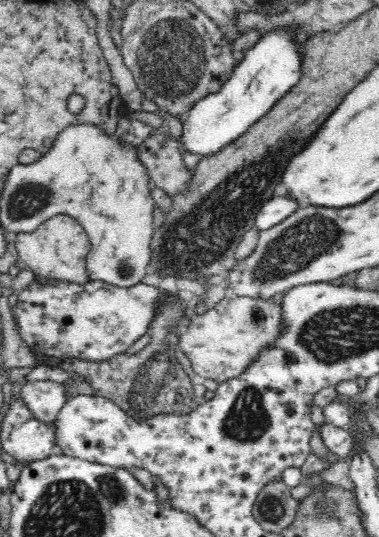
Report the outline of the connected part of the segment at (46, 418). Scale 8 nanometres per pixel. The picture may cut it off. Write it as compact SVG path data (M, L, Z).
M48 380L28 382L20 388L18 396L31 412L32 418L46 426L55 424L59 410L68 400L65 384Z

